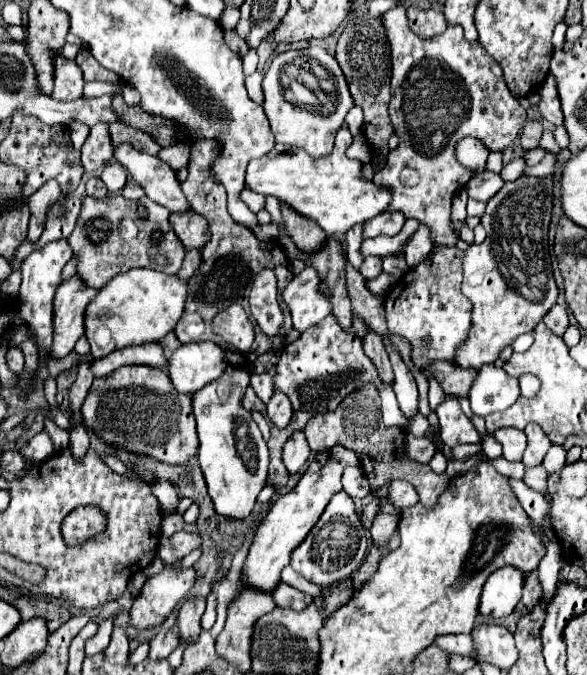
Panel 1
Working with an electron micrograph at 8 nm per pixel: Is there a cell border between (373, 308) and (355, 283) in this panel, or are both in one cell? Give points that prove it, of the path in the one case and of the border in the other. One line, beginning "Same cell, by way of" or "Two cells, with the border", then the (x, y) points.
Same cell, by way of (359, 302)

